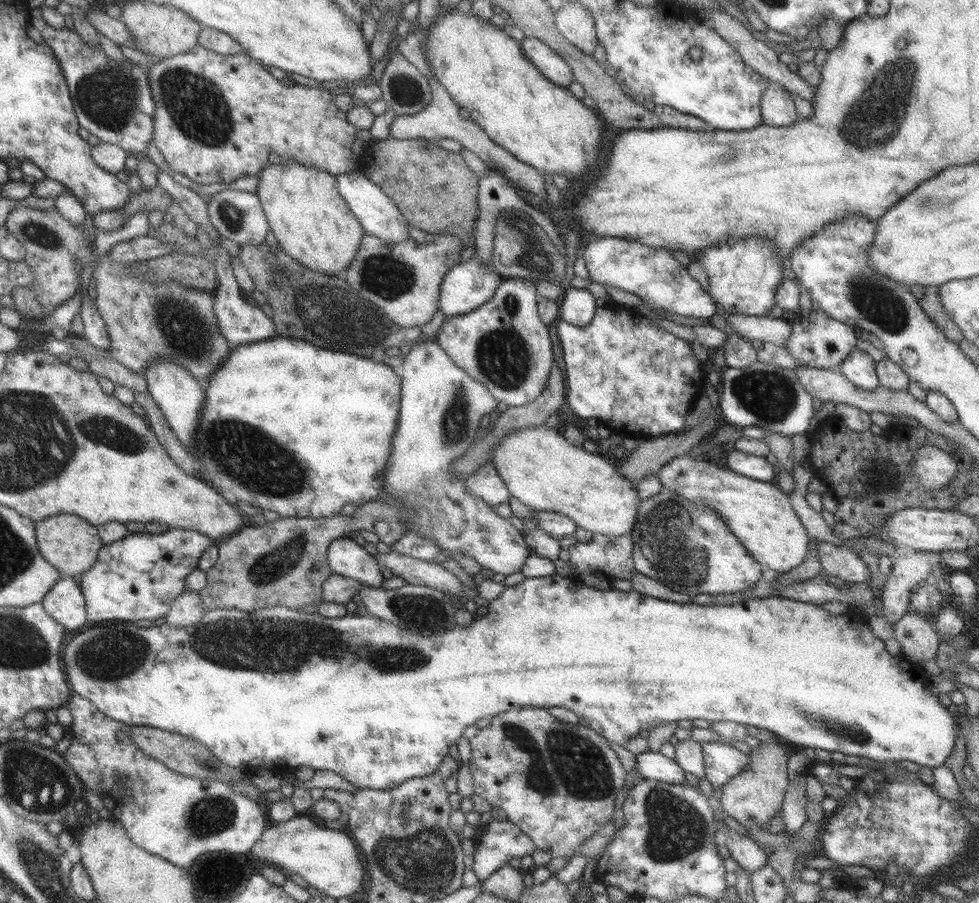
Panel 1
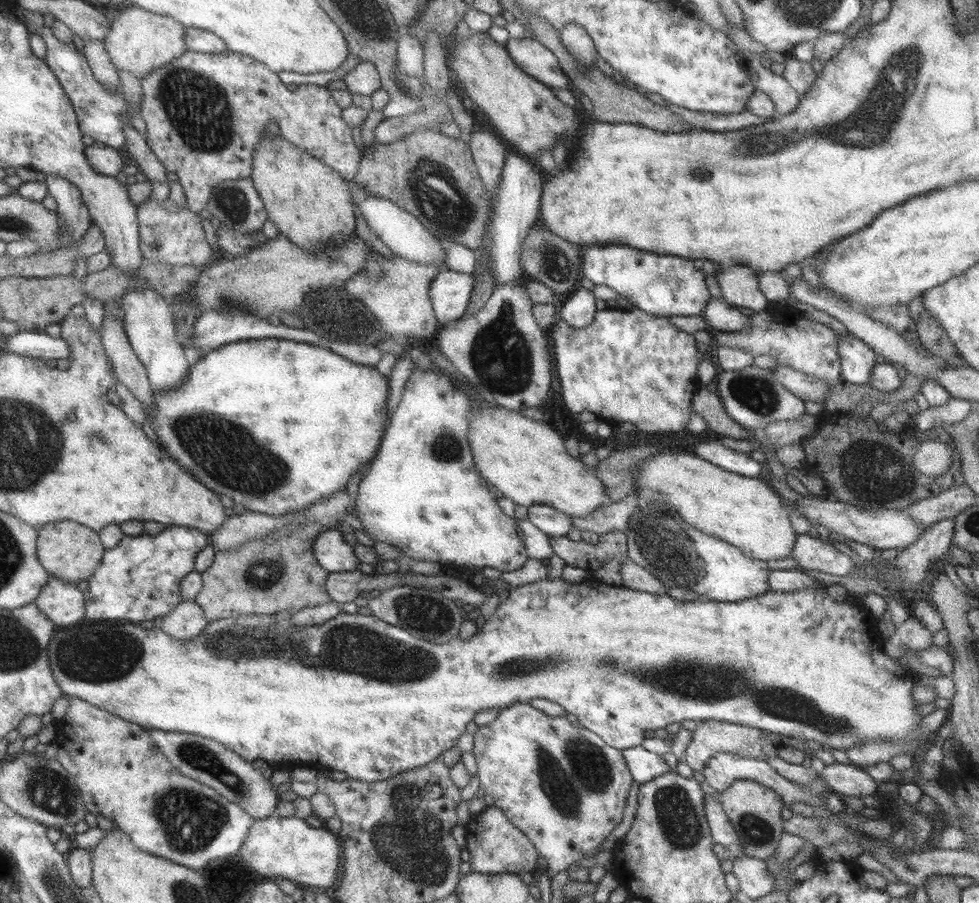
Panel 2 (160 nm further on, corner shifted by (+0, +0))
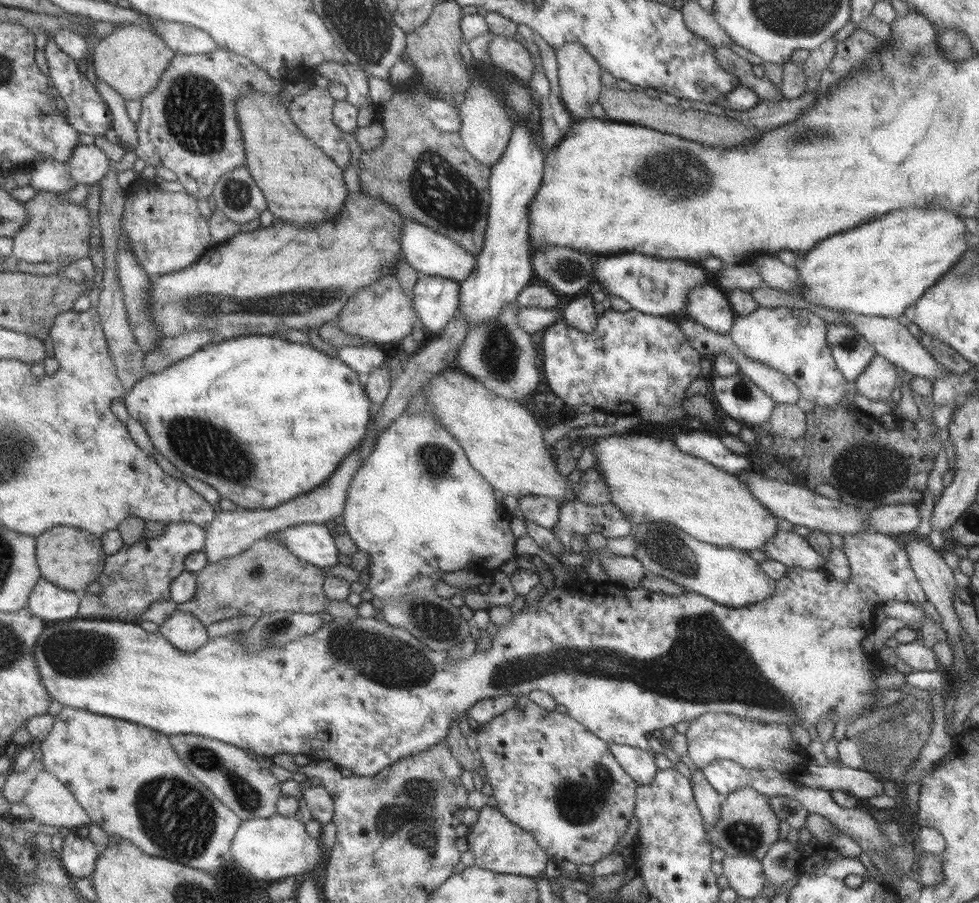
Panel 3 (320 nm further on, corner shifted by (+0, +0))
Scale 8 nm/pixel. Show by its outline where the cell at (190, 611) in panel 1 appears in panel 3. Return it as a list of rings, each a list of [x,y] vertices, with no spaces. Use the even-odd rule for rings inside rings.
[[[176,611],[167,620],[158,625],[158,632],[177,650],[193,653],[203,647],[209,639],[205,626],[192,614]]]

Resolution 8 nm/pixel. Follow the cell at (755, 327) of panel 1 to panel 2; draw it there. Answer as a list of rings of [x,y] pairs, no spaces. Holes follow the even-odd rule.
[[[709,297],[701,316],[708,331],[731,332],[743,328],[748,323],[746,311],[731,307],[715,297]]]

